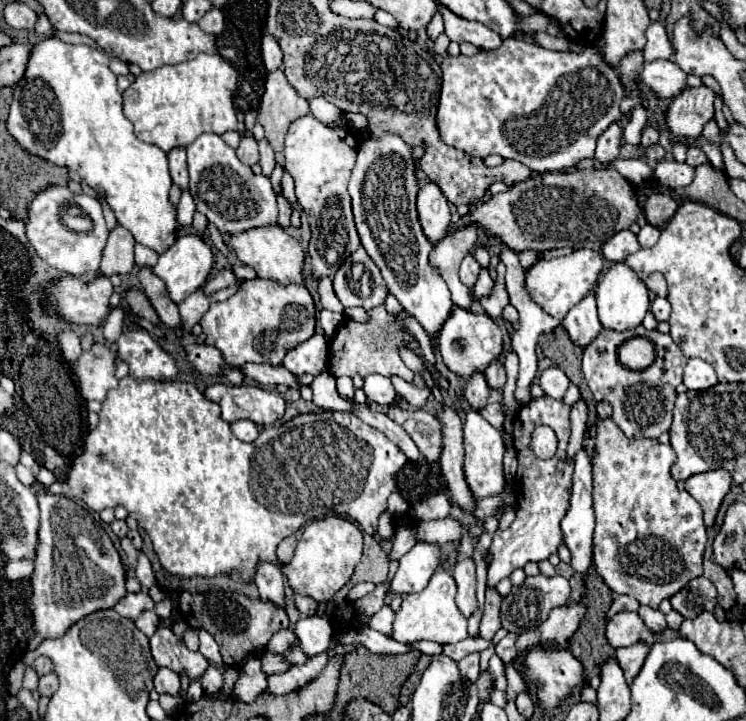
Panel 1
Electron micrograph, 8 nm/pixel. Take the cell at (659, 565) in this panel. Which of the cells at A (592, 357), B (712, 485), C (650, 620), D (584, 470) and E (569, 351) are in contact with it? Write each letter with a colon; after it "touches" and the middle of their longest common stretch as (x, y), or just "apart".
A: touches (626, 434)
B: touches (699, 505)
C: touches (649, 606)
D: touches (592, 502)
E: touches (594, 422)

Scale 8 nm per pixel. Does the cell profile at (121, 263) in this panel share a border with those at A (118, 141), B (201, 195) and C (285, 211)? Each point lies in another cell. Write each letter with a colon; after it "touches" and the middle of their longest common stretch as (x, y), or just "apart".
A: touches (128, 230)
B: apart
C: apart

